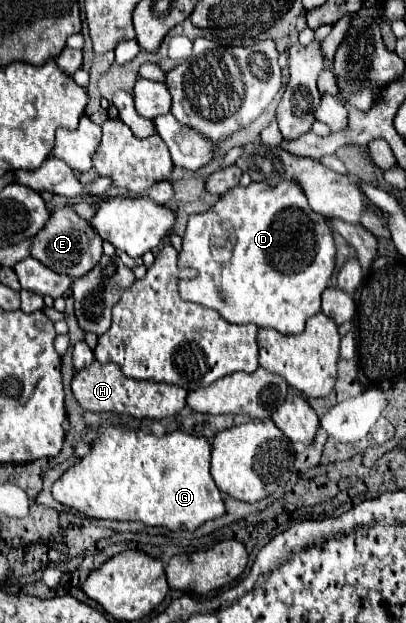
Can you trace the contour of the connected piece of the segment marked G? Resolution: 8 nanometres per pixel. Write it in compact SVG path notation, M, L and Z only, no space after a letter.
M101 424L87 456L53 484L53 498L89 518L139 520L169 530L195 530L225 512L223 496L209 474L211 444L185 432L161 438L121 424Z

